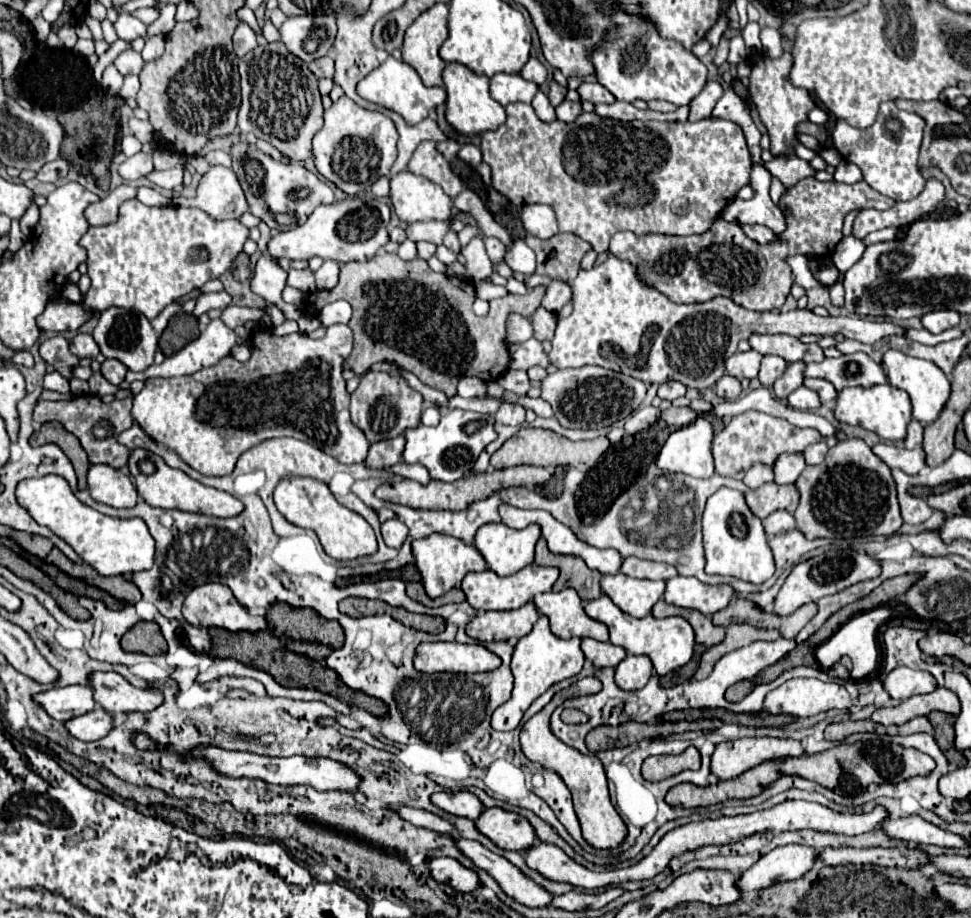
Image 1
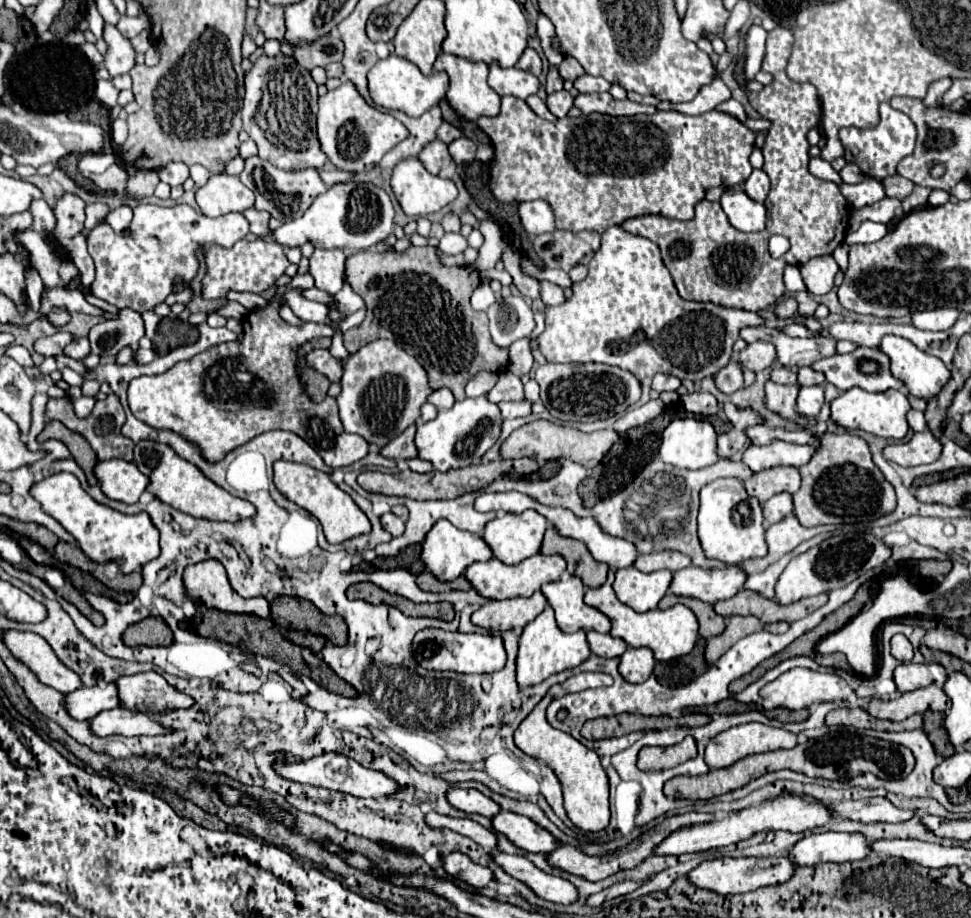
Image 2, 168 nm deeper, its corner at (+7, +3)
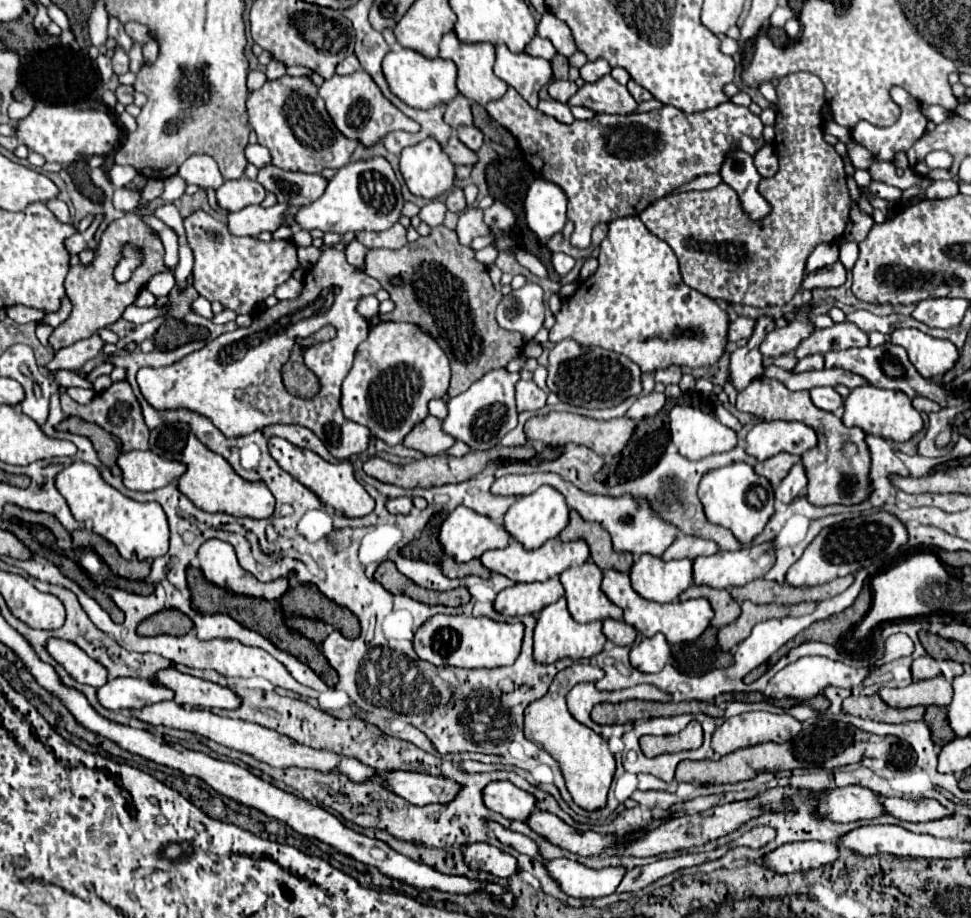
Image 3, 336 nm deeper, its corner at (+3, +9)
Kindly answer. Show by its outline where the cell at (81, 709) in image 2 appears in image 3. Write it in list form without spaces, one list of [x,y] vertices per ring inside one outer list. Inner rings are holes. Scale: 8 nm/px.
[[[112,679],[98,689],[98,701],[112,711],[140,709],[168,699],[174,699],[172,689],[146,679]]]

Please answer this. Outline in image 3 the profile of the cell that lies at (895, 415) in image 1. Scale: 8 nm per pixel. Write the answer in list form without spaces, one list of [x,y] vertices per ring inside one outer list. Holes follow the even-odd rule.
[[[874,385],[856,387],[846,397],[842,421],[848,427],[860,427],[868,435],[876,435],[876,437],[884,437],[884,439],[892,439],[892,441],[908,441],[924,427],[922,415],[912,407],[912,401],[904,393],[880,389]]]

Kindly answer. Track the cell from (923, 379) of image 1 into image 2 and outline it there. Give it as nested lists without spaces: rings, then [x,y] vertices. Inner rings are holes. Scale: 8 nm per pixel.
[[[886,335],[880,343],[880,351],[890,357],[892,375],[918,399],[928,401],[936,397],[950,379],[950,371],[938,357],[916,349],[902,337]]]

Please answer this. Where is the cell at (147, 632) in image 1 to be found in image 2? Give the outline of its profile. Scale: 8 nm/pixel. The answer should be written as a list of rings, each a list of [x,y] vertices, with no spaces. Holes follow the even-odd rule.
[[[146,617],[140,623],[134,623],[128,627],[122,635],[122,641],[130,647],[134,645],[170,645],[172,643],[172,631],[166,627],[166,623],[160,617]]]

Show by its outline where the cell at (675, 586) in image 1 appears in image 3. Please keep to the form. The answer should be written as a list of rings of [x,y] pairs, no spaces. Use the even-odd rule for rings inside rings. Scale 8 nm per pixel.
[[[764,541],[762,545],[754,547],[742,547],[738,551],[718,551],[710,557],[696,557],[694,559],[694,583],[696,585],[710,585],[716,589],[728,589],[734,585],[746,585],[758,577],[764,577],[770,567],[774,565],[774,543]]]

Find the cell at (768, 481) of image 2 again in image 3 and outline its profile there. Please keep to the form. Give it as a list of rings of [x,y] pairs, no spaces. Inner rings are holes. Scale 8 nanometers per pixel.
[[[778,453],[776,457],[770,457],[770,459],[762,461],[762,463],[756,463],[754,471],[756,471],[758,475],[766,477],[766,479],[772,483],[772,487],[776,487],[776,485],[788,475],[788,471],[792,469],[792,465],[796,465],[798,461],[800,461],[798,455]]]

